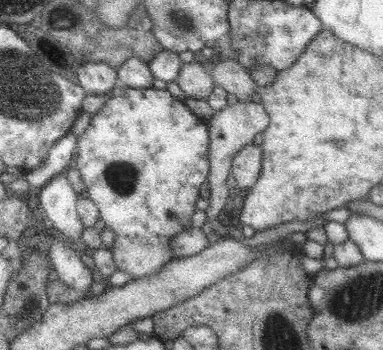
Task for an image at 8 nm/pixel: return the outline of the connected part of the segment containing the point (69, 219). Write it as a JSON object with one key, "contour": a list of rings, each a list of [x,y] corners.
{"contour":[[[62,172],[42,187],[35,200],[41,202],[39,207],[45,212],[44,219],[48,226],[54,227],[65,237],[78,241],[78,247],[81,233],[86,228],[76,209],[79,198],[80,194],[75,193],[66,172]]]}

